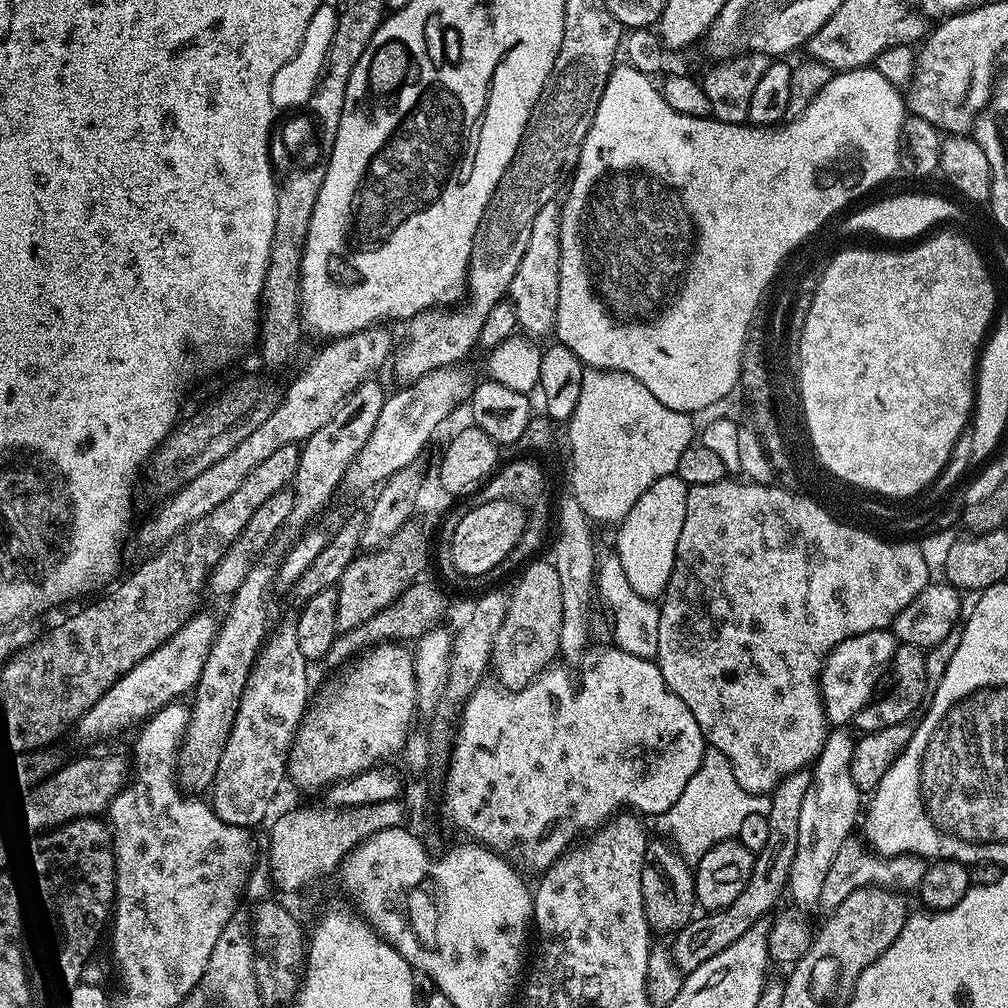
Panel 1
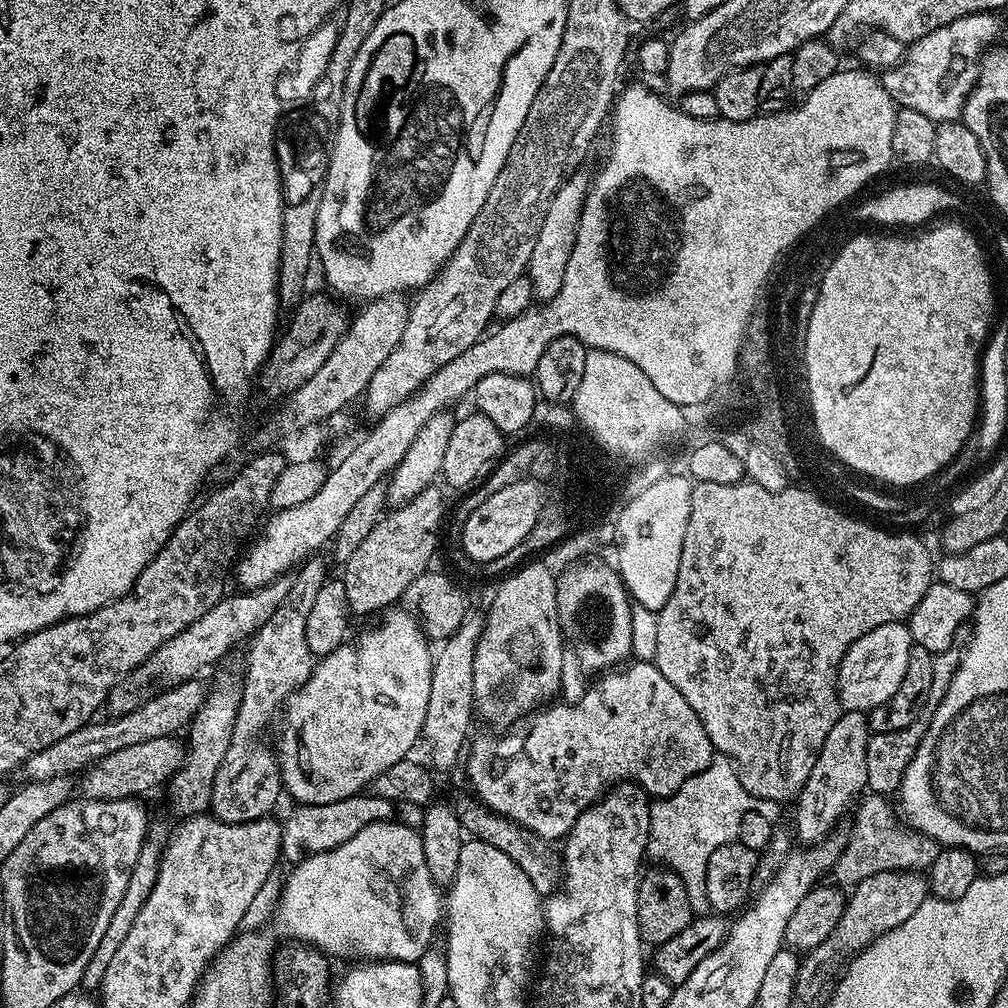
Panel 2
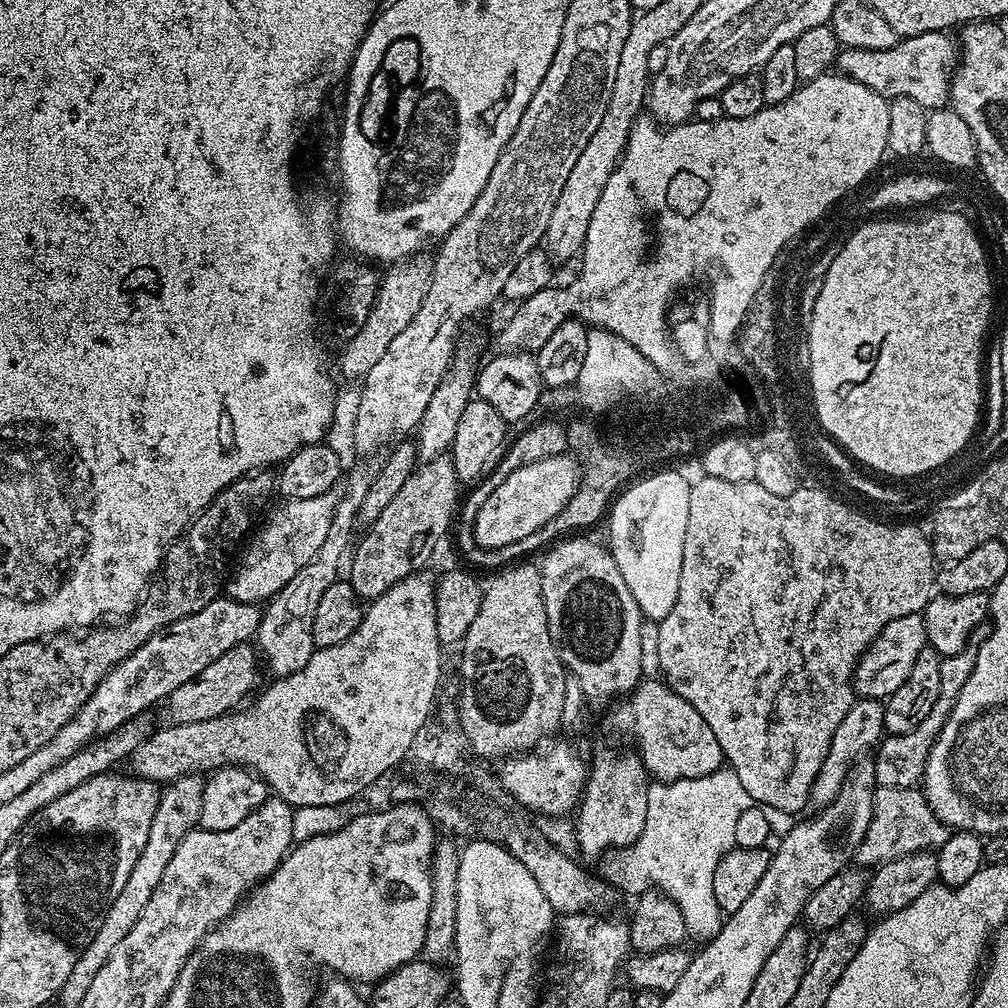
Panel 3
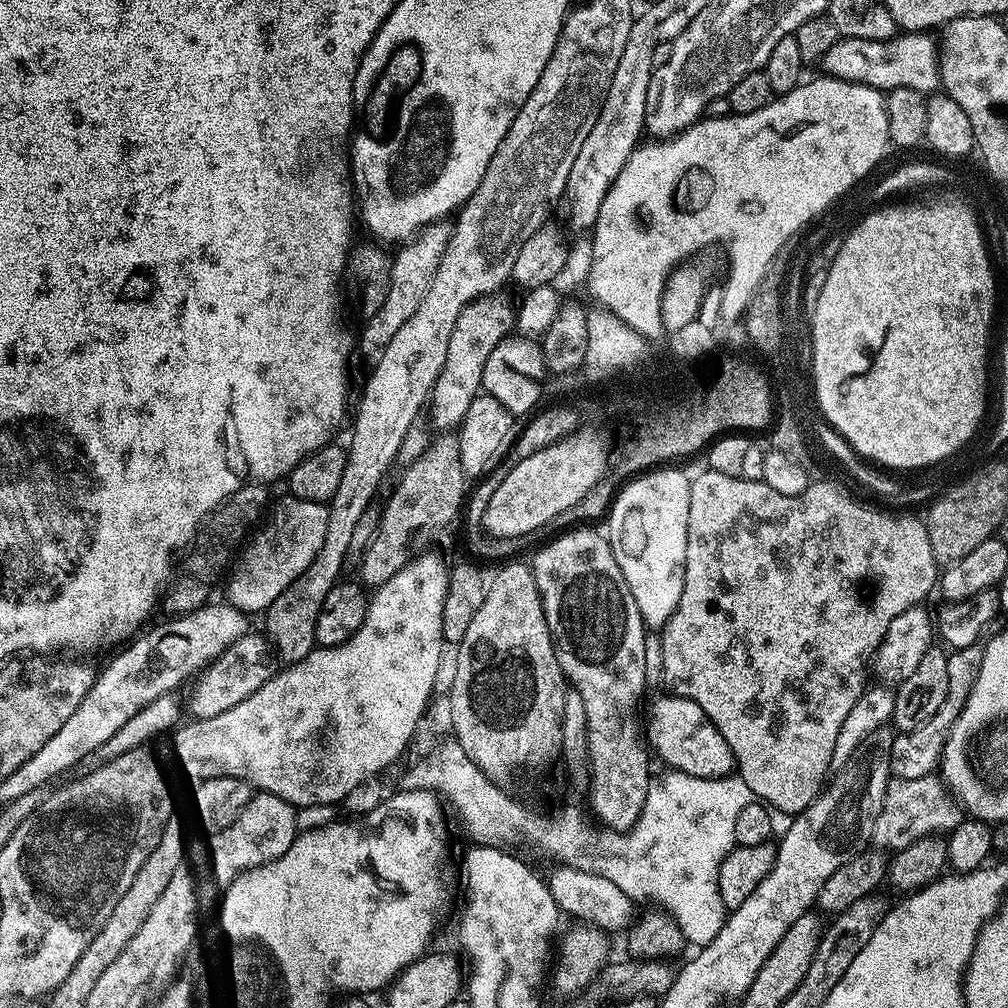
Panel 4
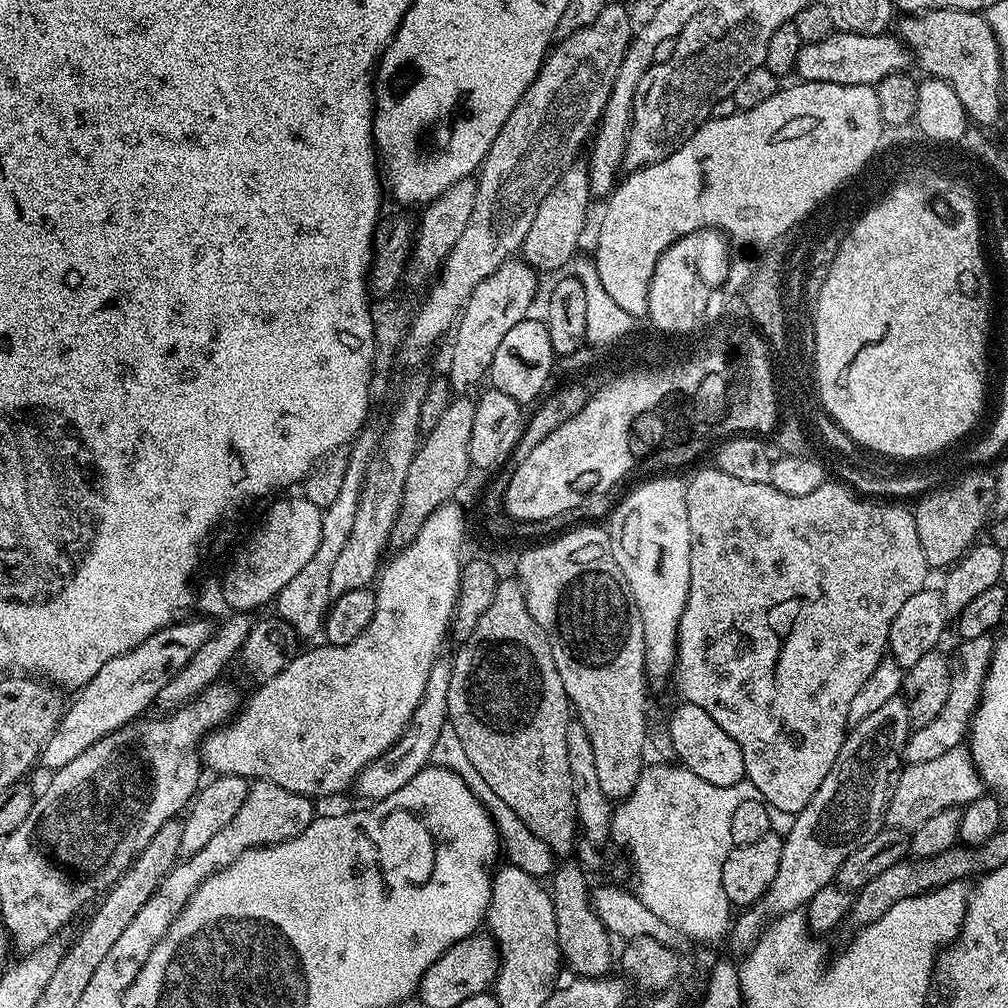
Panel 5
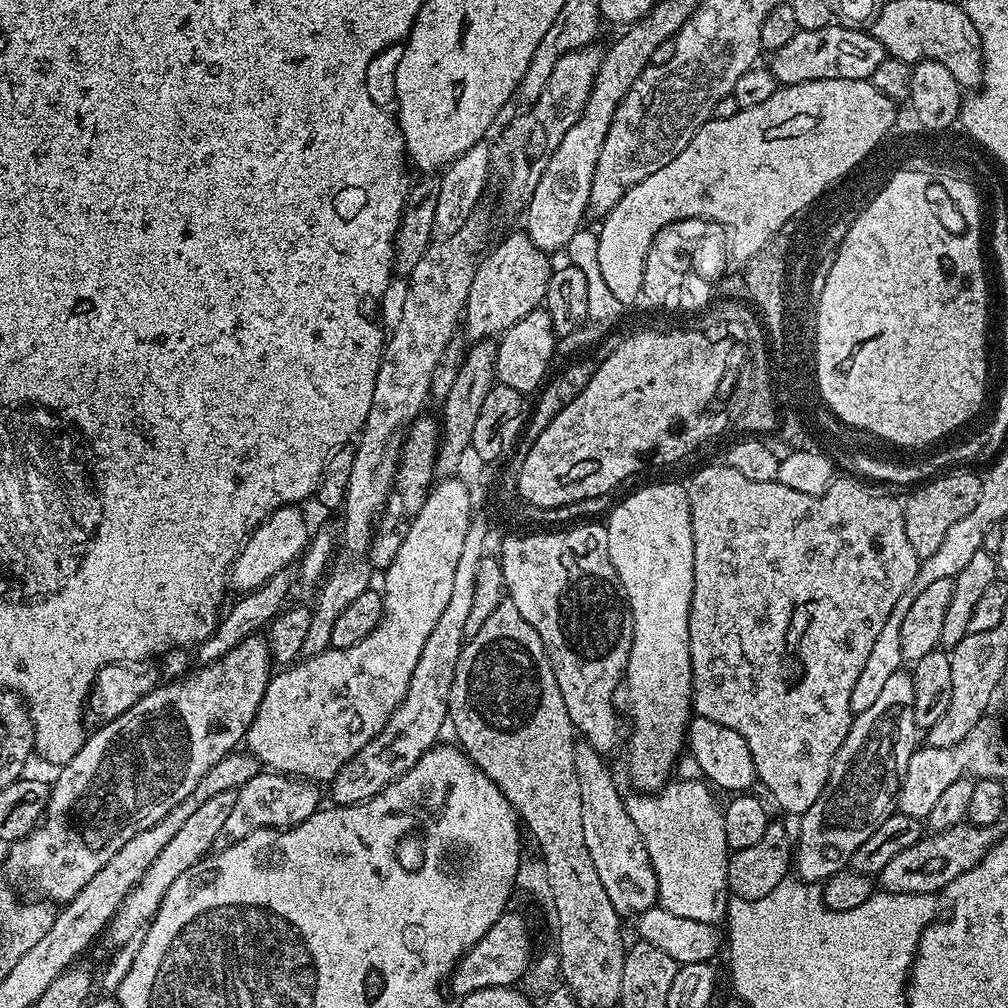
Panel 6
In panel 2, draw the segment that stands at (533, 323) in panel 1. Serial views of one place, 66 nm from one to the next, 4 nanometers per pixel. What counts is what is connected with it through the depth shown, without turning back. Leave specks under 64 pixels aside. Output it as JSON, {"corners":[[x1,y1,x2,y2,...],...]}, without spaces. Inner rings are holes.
{"corners":[[577,170,573,176,569,176,564,181,564,185,554,194,554,198,546,210,546,218,542,218,542,230,538,230,536,241,534,242,534,250,530,254,530,262,526,269,526,279,531,284,532,295,537,301,547,302,555,300,558,290,562,290,562,278,566,274,566,262,570,262,570,250,574,250,574,246,576,245,578,222,582,214,584,199,588,196,589,187,590,176,587,176,584,170]]}

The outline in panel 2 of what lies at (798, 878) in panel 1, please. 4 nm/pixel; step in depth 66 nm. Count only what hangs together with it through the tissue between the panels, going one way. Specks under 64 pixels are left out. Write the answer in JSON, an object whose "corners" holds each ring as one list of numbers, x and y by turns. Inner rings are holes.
{"corners":[[841,711,834,726,830,726,830,734,826,734,826,742,822,742,818,762,814,762,814,770,810,770,810,778,806,778,806,786,800,791,794,804,797,832,795,835,797,837,800,835,805,845,814,844,833,831,843,821,840,819,843,818,844,811,848,807,851,809,857,797,865,791,868,783,866,778,866,750,870,735,868,720,869,717,863,712]]}

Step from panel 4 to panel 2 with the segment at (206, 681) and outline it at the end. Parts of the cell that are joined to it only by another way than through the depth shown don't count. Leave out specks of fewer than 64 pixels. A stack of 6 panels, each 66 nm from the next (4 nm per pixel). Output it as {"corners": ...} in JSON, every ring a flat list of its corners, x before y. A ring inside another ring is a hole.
{"corners":[[198,678,180,681,173,686,165,687,163,689,165,692,160,692,157,696,150,697,149,700,147,697,138,708,130,713,115,718,107,718,108,720,97,719,95,722,89,722,82,725,78,730,74,730,74,734,66,734,66,738,58,738,58,742,54,742,54,746,46,746,46,750,38,750,38,754,31,756,22,765,22,773,24,772,25,776,23,779,33,782,36,780,49,780,55,776,78,774,95,764,97,760,114,754,114,750,126,750,126,746,138,746,138,742,146,742,163,736,175,737,177,735,176,731,180,729,183,731,188,725,191,725,196,713,205,702,208,690,205,684,203,686,201,682,202,680]]}

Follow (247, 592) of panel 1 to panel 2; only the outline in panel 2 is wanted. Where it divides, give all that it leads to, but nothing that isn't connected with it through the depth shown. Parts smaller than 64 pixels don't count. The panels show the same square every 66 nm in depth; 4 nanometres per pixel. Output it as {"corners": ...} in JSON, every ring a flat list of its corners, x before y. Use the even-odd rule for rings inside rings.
{"corners":[[243,671,218,673,216,681,210,684,205,702,187,729,188,740,186,739,184,765,170,777,166,785,168,804,172,807,173,814,180,816,179,818,199,816,207,813,212,807,214,774,218,774,218,766,222,766,222,758,232,745,232,731,238,706,242,702,243,689]]}

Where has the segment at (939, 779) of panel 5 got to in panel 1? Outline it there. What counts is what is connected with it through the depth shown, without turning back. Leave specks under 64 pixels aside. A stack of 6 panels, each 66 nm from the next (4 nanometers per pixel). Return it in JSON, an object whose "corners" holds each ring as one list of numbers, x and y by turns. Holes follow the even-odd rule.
{"corners":[[849,838,838,846,838,854,834,854,834,862,830,862,830,870,826,870,826,879,822,881,822,894,819,907,824,910,837,908,846,898,846,894,854,894,854,890,877,884,882,888,905,890,904,888,919,889,922,878,926,874,929,861,922,856,914,856,907,852,901,856,881,856,863,839]]}

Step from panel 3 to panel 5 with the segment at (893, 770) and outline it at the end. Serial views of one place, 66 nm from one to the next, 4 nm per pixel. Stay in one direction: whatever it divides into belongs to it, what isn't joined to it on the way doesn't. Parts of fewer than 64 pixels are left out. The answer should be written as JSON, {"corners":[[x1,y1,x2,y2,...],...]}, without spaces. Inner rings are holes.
{"corners":[[991,635,979,636,960,640,958,646,960,649,957,650,956,657,953,655,950,660,952,666,950,698,946,698,946,706,942,706,942,714,938,714,934,722,926,722,926,726,916,728,909,735,904,747,904,760,908,764,930,762,934,758,940,758,942,754,961,747,969,735,972,715,976,713,976,708,980,705,986,674,990,670,994,640]]}

